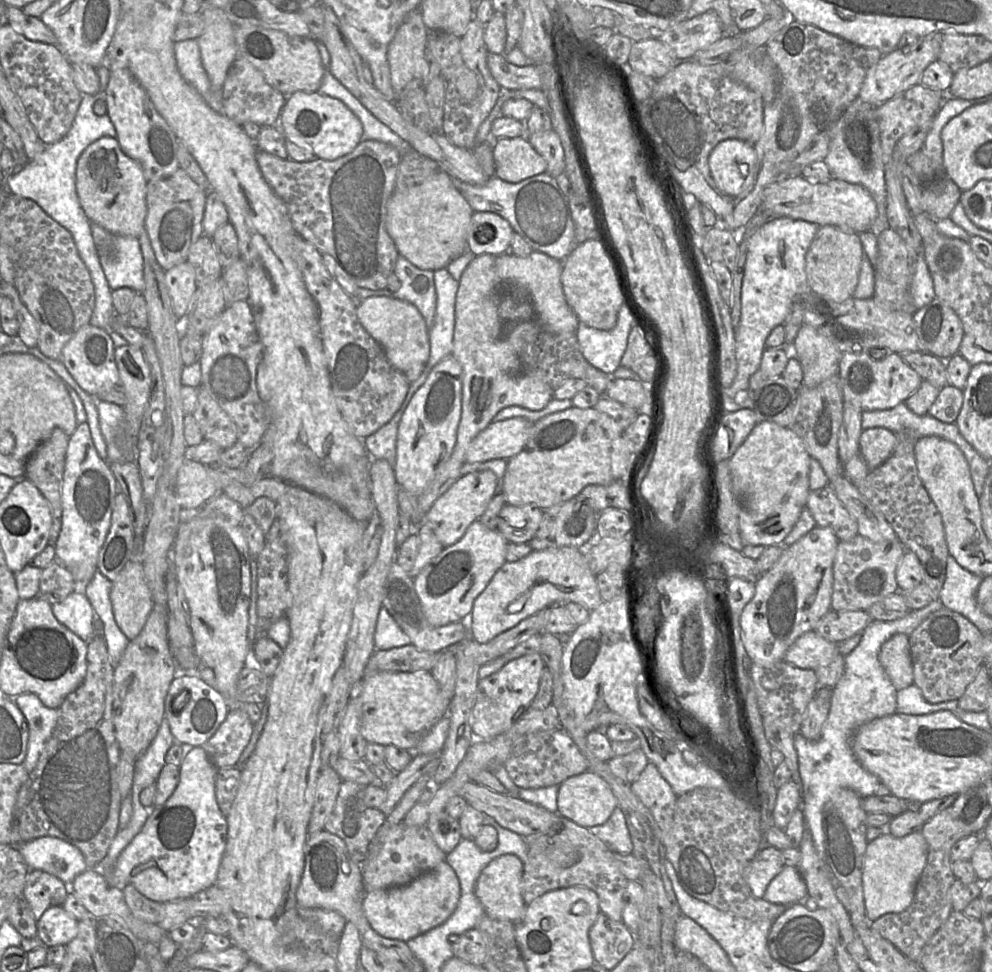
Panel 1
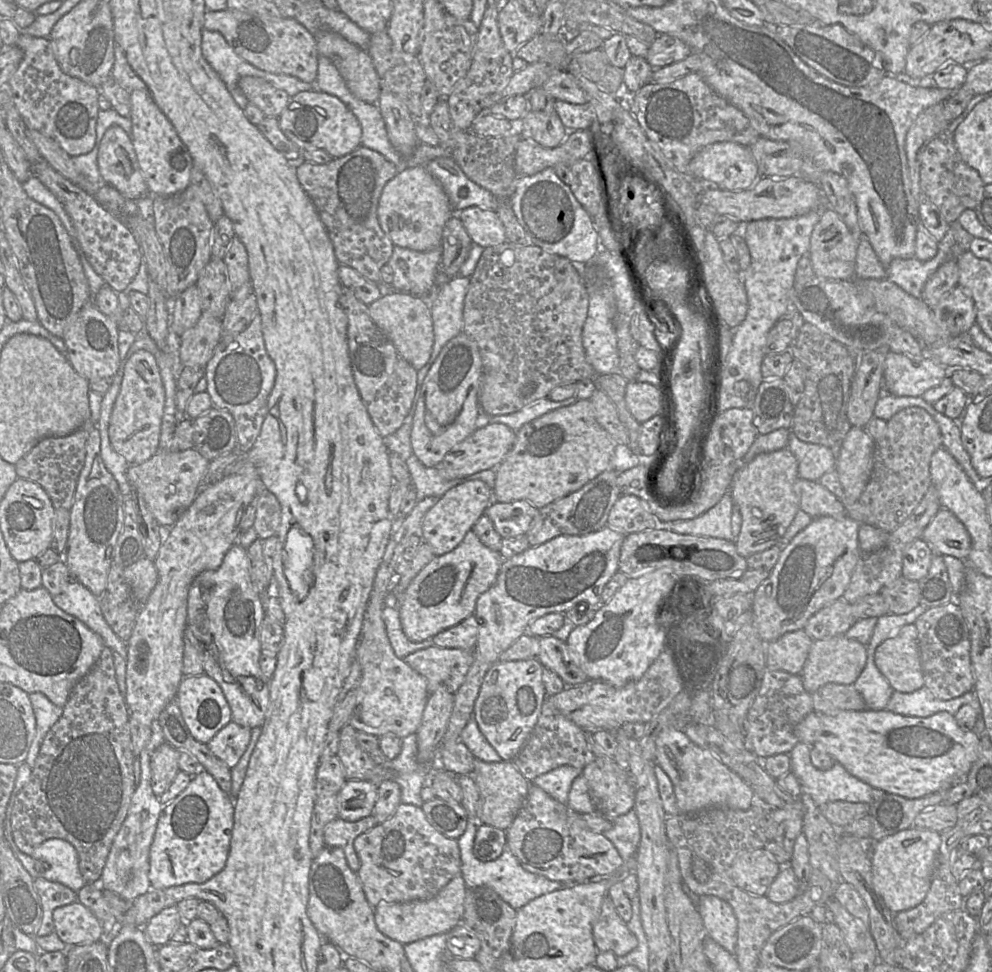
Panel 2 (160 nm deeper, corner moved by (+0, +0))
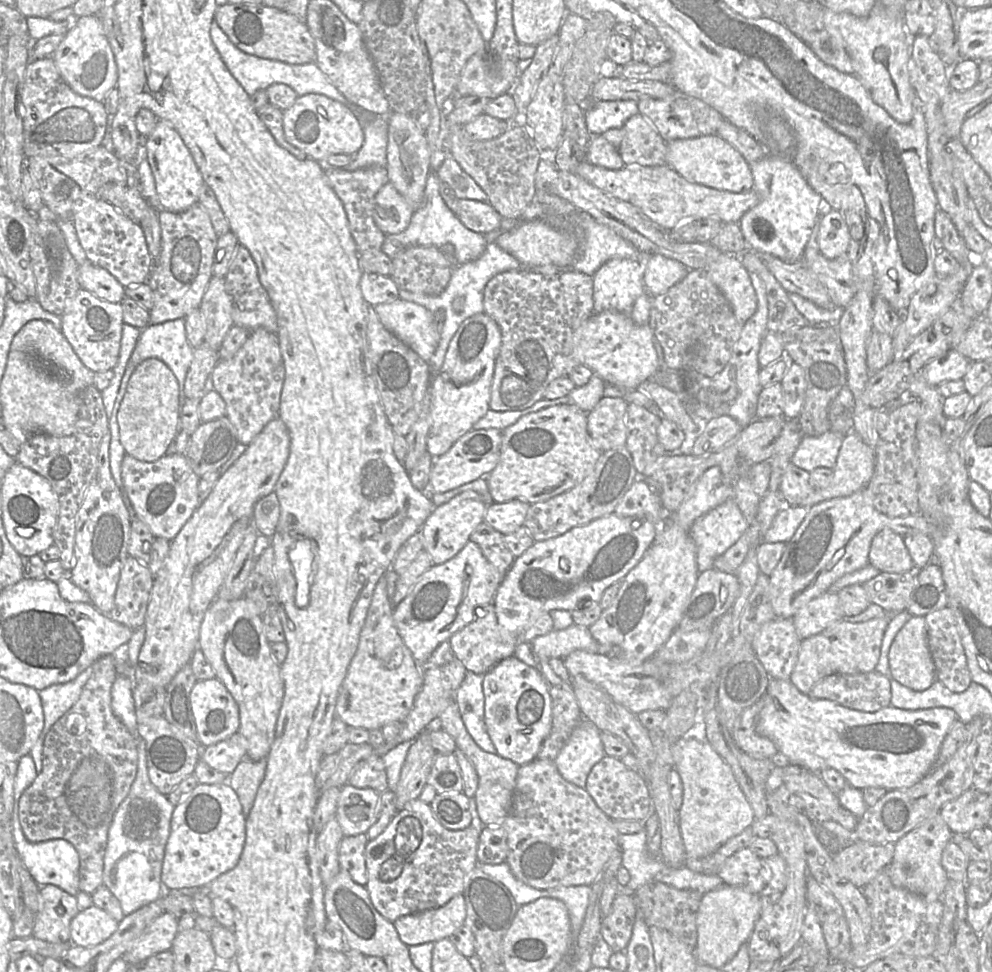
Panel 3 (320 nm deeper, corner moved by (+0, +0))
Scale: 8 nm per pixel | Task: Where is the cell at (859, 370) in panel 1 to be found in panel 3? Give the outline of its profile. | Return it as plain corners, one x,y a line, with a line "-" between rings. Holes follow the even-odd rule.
956,350
934,359
923,367
921,373
926,382
937,387
948,381
962,380
971,361

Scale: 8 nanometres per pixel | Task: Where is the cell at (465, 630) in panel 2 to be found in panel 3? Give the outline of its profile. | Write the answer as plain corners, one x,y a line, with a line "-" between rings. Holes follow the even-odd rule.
493,603
475,608
475,619
453,634
448,642
454,656
469,672
484,675
500,661
514,655
518,637
501,628
497,621

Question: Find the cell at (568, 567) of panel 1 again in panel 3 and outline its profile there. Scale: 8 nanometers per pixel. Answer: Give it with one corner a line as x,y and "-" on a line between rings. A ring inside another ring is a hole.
614,513
577,526
566,533
543,541
534,541
522,555
516,557
503,577
493,598
498,624
522,639
526,627
544,613
552,610
573,611
582,600
599,603
604,591
613,583
623,580
643,558
652,545
659,527
645,517
619,517

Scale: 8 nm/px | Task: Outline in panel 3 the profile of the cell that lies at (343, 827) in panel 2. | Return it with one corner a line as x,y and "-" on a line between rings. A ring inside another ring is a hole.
366,833
356,836
344,836
338,850
341,869
348,872
351,878
362,886
365,886
368,881
364,855
368,841

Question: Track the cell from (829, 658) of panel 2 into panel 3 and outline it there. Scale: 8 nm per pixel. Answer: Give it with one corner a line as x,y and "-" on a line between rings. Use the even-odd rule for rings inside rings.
892,614
861,623
851,623
842,619
823,632
802,640
790,681
802,693
809,694
818,681
831,674
858,674
875,670
890,615

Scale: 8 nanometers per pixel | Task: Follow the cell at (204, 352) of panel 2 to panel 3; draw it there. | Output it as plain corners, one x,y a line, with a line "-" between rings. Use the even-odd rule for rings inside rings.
206,343
194,348
193,360
184,382
186,398
201,399
207,393
204,391
205,382
219,360
218,351
213,350

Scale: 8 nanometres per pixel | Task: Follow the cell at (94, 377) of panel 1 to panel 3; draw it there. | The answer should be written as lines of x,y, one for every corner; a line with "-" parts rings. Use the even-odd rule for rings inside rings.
80,288
66,305
61,322
61,332
85,367
97,373
116,366
124,323
121,303
107,302

